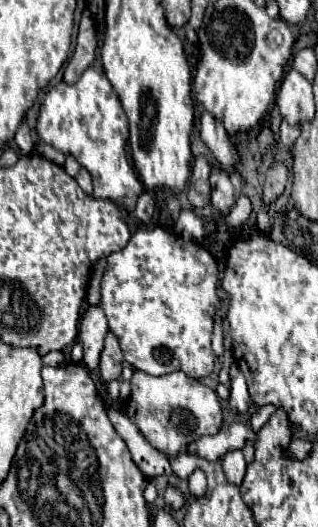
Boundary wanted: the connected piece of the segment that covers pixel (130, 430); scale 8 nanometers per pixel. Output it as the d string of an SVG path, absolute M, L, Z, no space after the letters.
M107 408L107 414L109 414L111 424L119 432L119 436L127 442L127 448L133 456L133 462L139 466L139 470L145 474L145 478L155 480L159 476L167 476L167 478L173 476L173 470L169 466L167 456L161 454L159 450L155 450L125 414L121 414L115 408Z

